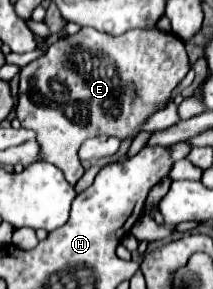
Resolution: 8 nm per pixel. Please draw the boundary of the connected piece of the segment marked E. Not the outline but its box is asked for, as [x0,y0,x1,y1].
[17,27,189,183]

